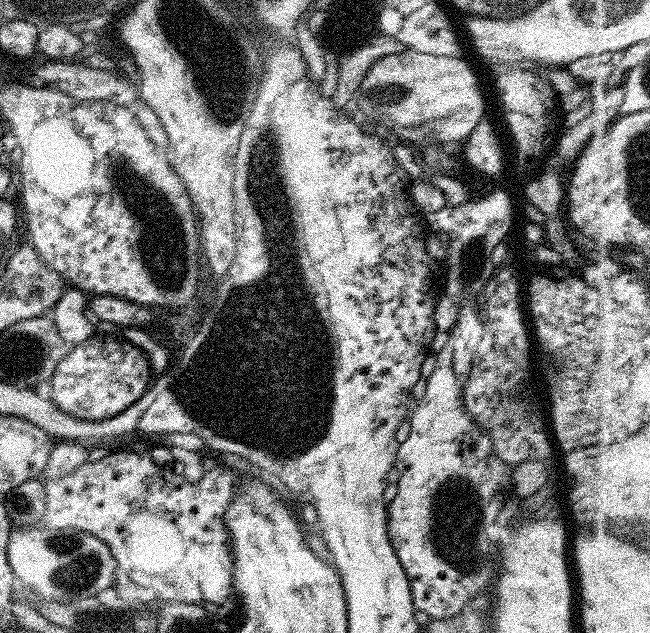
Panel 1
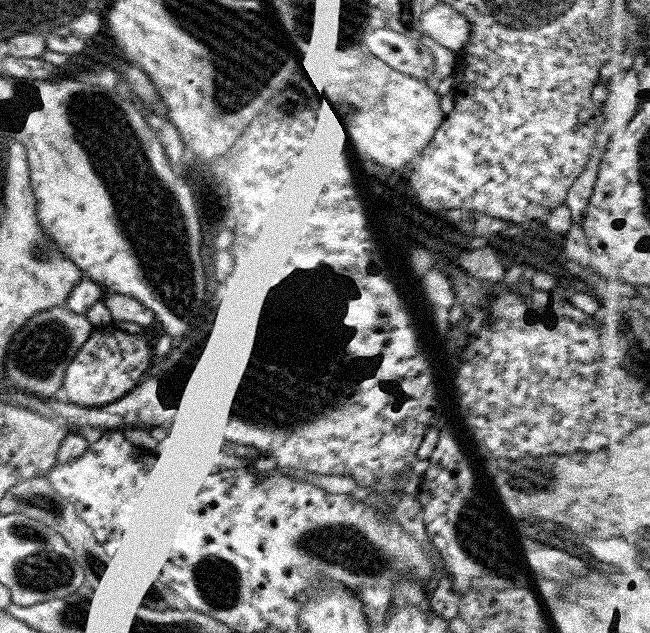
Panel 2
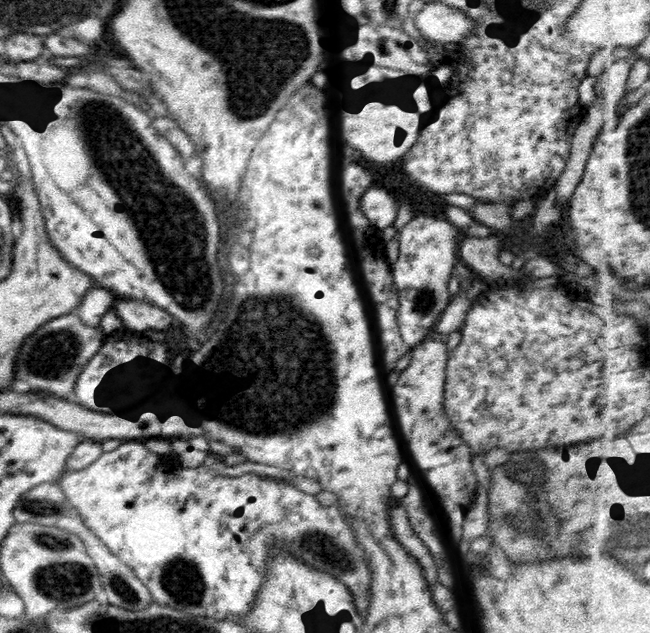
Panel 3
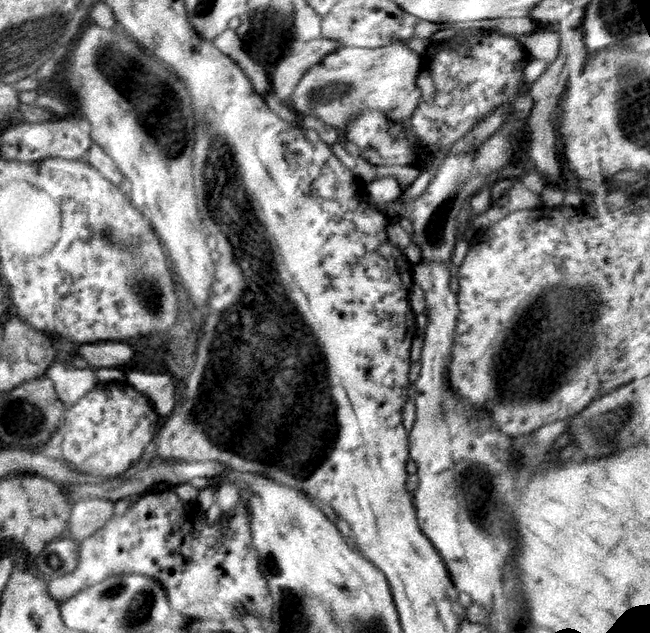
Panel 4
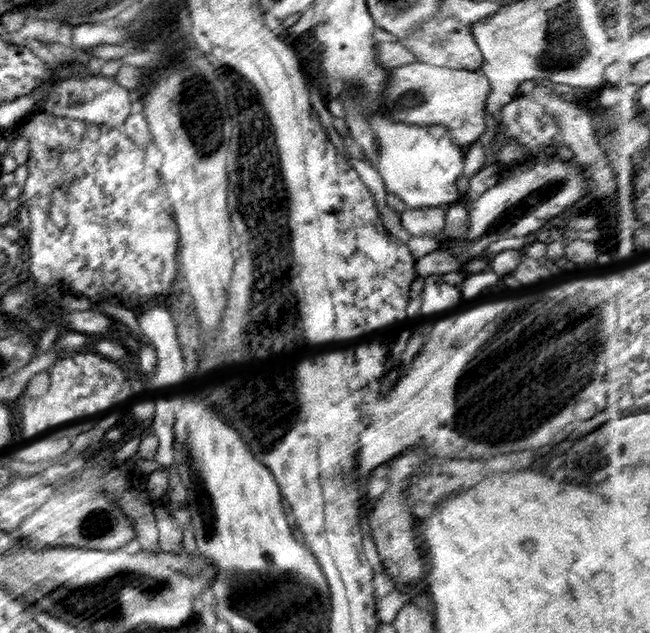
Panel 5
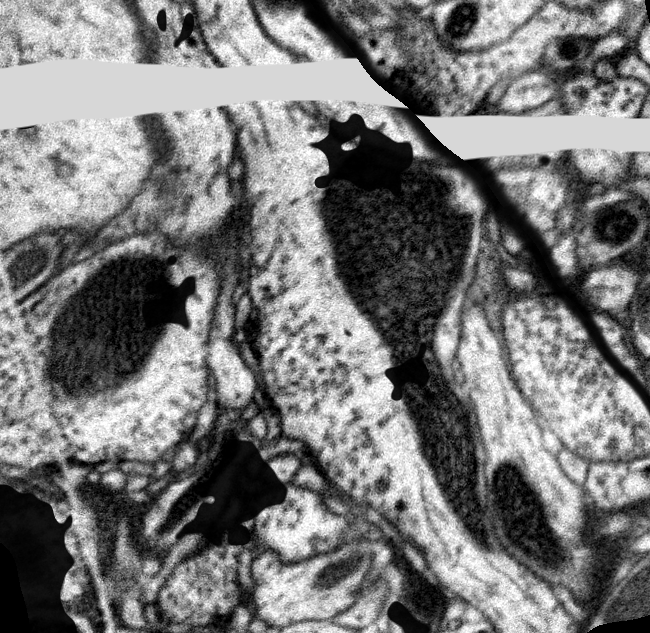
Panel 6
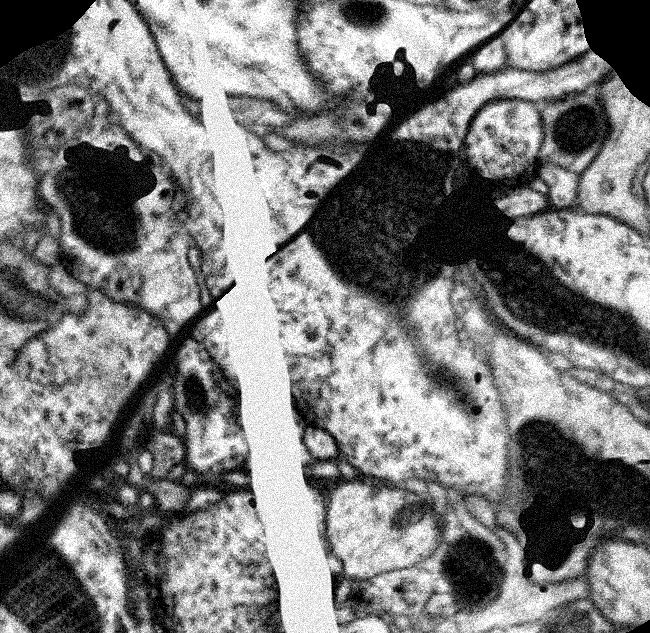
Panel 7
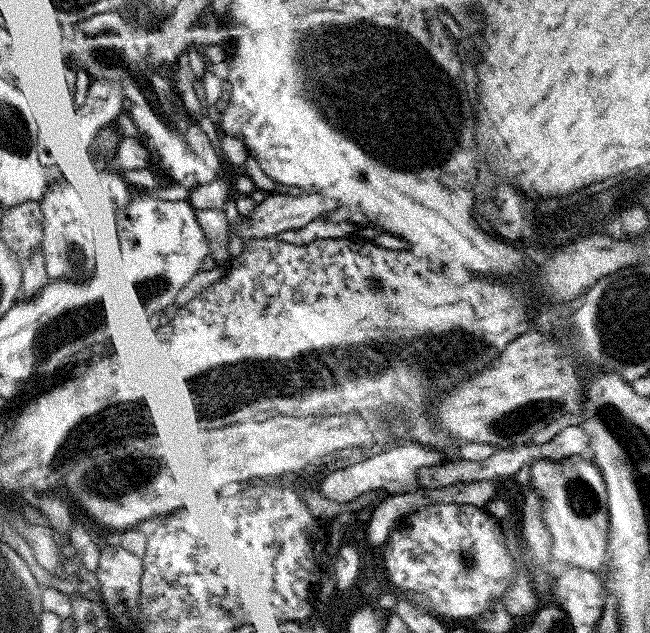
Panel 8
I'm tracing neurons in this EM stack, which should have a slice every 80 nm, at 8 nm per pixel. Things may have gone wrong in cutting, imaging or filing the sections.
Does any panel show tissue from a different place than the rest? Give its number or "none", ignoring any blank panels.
none

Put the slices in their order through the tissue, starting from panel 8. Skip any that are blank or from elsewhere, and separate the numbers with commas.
8, 5, 6, 4, 1, 7, 3, 2

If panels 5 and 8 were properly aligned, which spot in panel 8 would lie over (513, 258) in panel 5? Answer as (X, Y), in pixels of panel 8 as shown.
(231, 143)

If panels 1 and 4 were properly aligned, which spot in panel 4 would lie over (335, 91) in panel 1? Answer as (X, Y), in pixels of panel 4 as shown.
(275, 101)

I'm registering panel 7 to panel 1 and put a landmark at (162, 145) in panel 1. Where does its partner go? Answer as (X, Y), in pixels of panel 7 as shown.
(582, 368)

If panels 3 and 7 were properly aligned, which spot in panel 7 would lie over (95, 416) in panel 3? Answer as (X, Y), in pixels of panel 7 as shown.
(499, 97)

